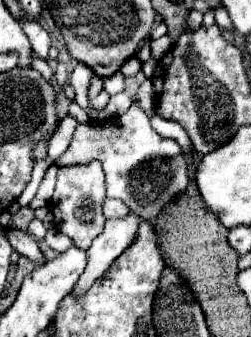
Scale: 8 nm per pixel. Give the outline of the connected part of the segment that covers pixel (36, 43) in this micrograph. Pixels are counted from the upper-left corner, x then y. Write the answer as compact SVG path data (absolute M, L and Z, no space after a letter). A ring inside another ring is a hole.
M27 17L19 19L19 23L23 25L23 31L27 33L27 37L29 37L29 41L31 41L33 51L35 51L39 57L49 59L49 57L47 57L47 51L49 51L51 39L49 39L47 31L45 31L37 21L27 21Z

